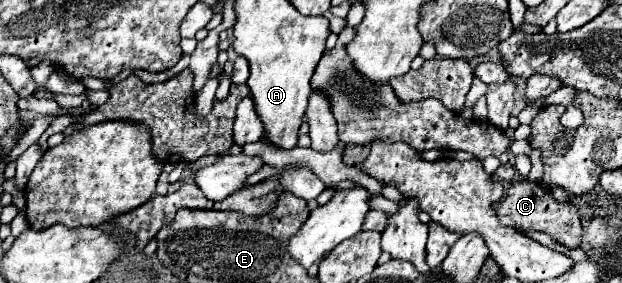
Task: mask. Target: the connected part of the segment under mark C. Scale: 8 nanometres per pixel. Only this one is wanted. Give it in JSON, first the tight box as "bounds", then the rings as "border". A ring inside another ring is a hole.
{"bounds":[496,180,582,248],"border":[[[526,180],[514,182],[506,196],[497,203],[496,215],[500,224],[512,226],[512,228],[532,228],[550,234],[554,240],[568,248],[576,248],[582,240],[582,226],[580,226],[580,214],[574,204],[558,204],[550,196],[550,190],[544,188],[540,182],[532,184]]]}

